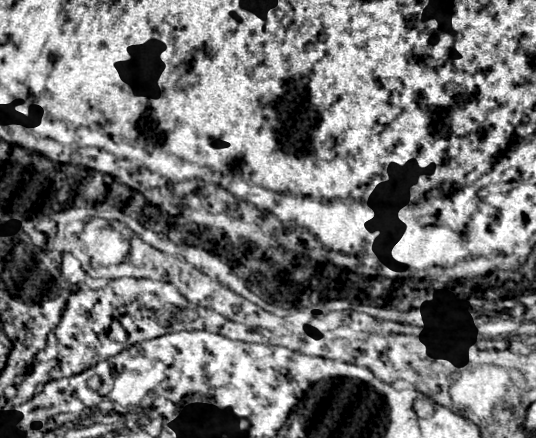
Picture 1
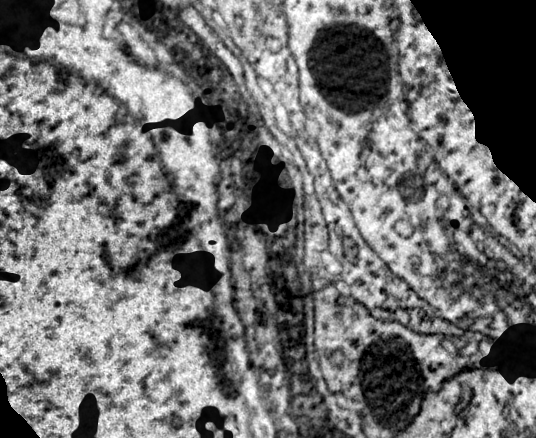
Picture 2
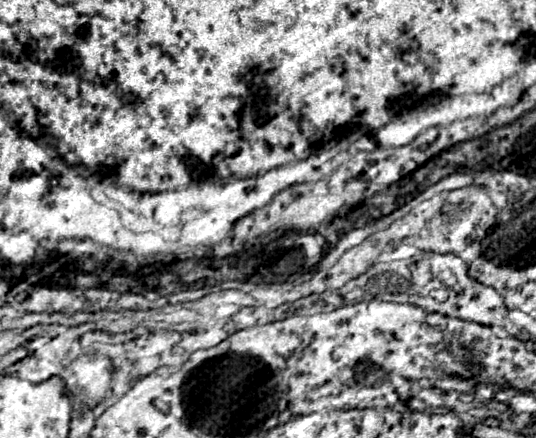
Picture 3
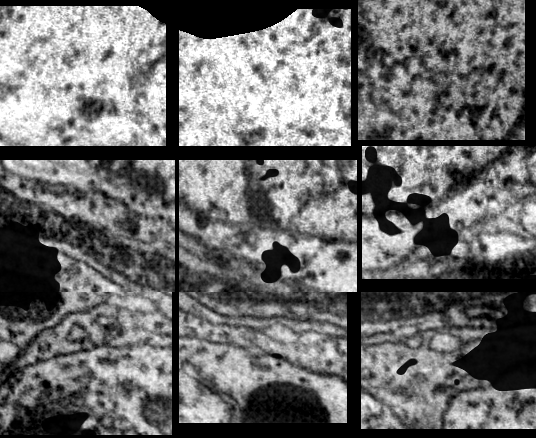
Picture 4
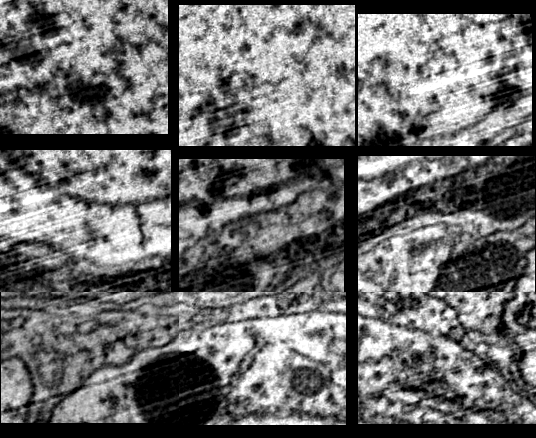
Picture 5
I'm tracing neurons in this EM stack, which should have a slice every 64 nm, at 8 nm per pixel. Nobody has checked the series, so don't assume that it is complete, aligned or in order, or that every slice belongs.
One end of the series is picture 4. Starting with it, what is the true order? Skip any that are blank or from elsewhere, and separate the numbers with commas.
4, 2, 5, 3, 1

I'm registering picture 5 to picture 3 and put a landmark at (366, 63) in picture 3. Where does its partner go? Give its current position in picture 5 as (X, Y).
(337, 90)

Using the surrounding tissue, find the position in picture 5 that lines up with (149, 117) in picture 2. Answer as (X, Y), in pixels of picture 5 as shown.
(108, 214)

